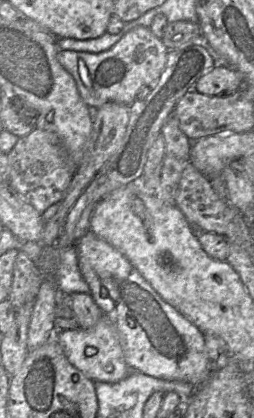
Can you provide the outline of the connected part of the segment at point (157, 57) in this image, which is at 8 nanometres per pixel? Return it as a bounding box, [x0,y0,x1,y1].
[58,26,168,108]

